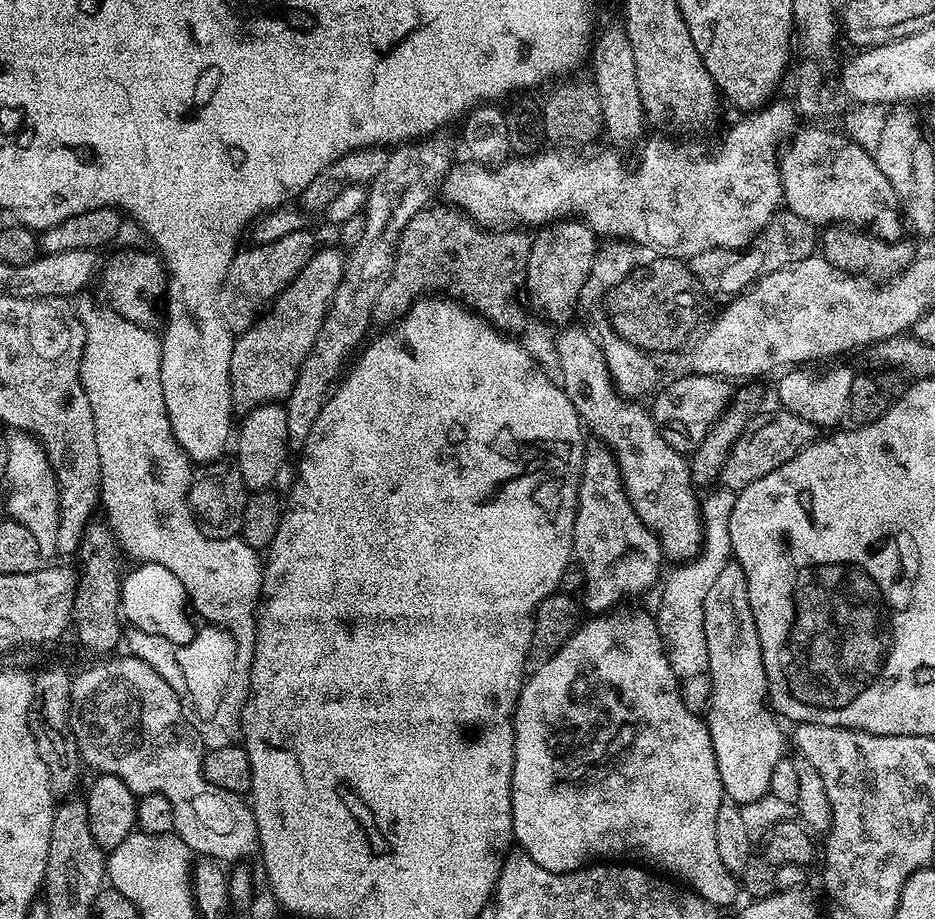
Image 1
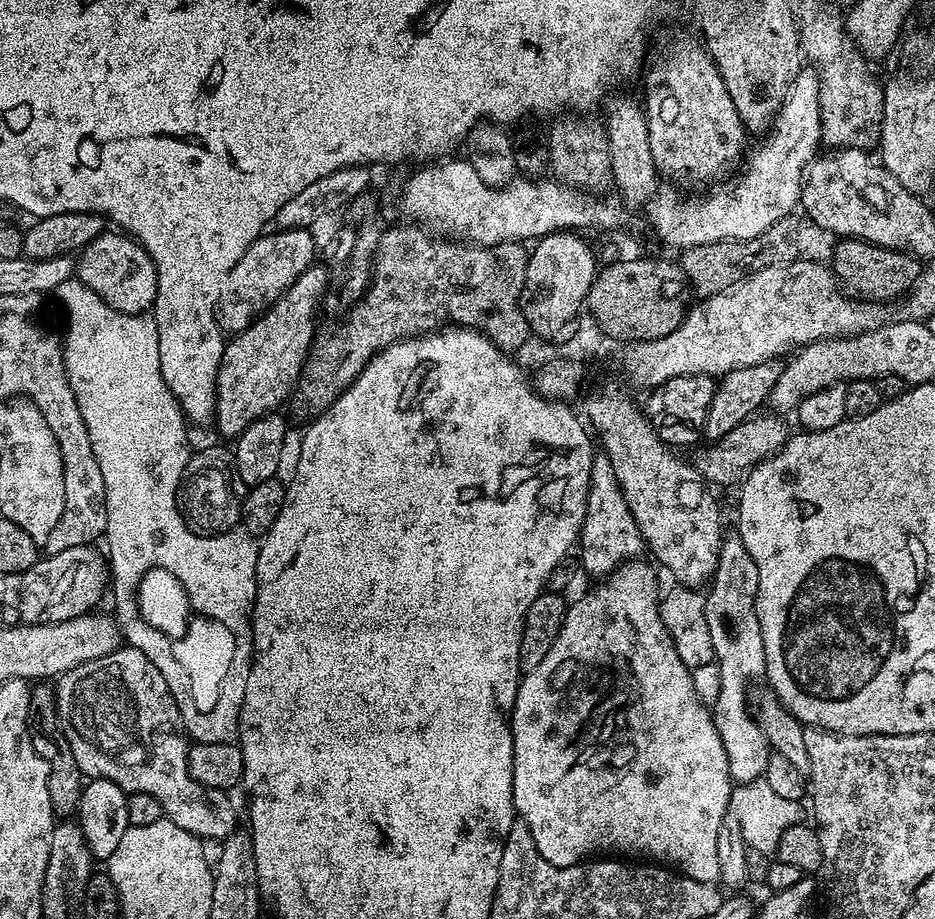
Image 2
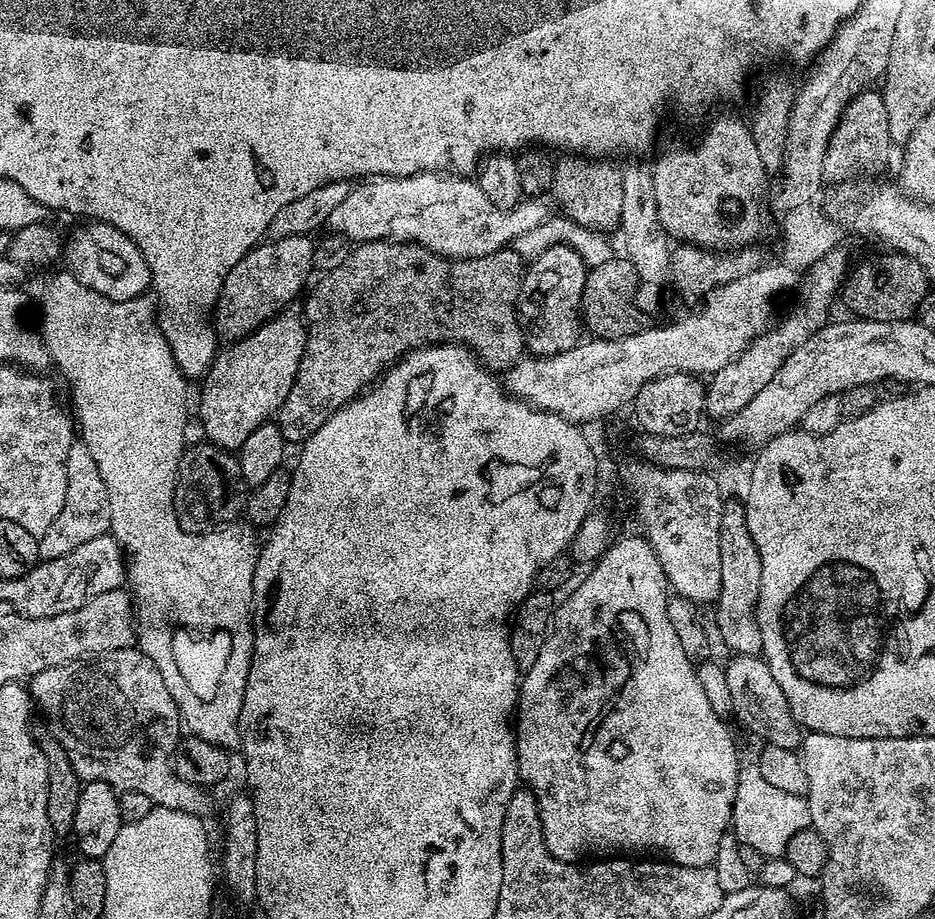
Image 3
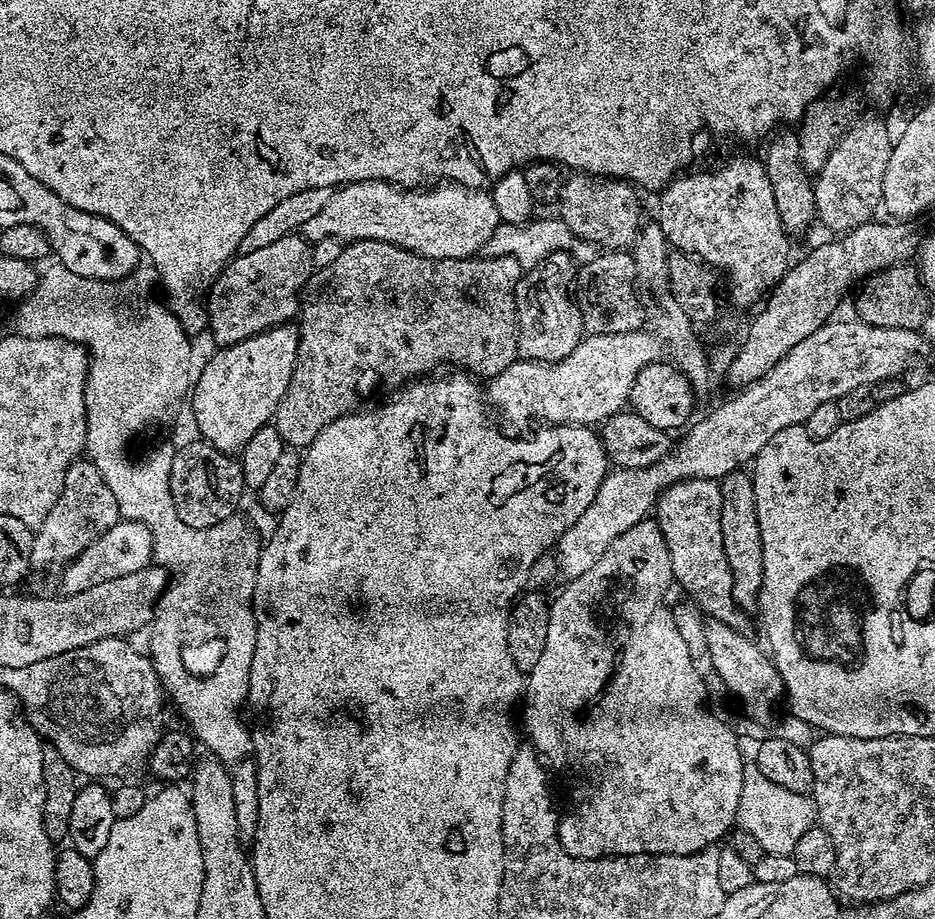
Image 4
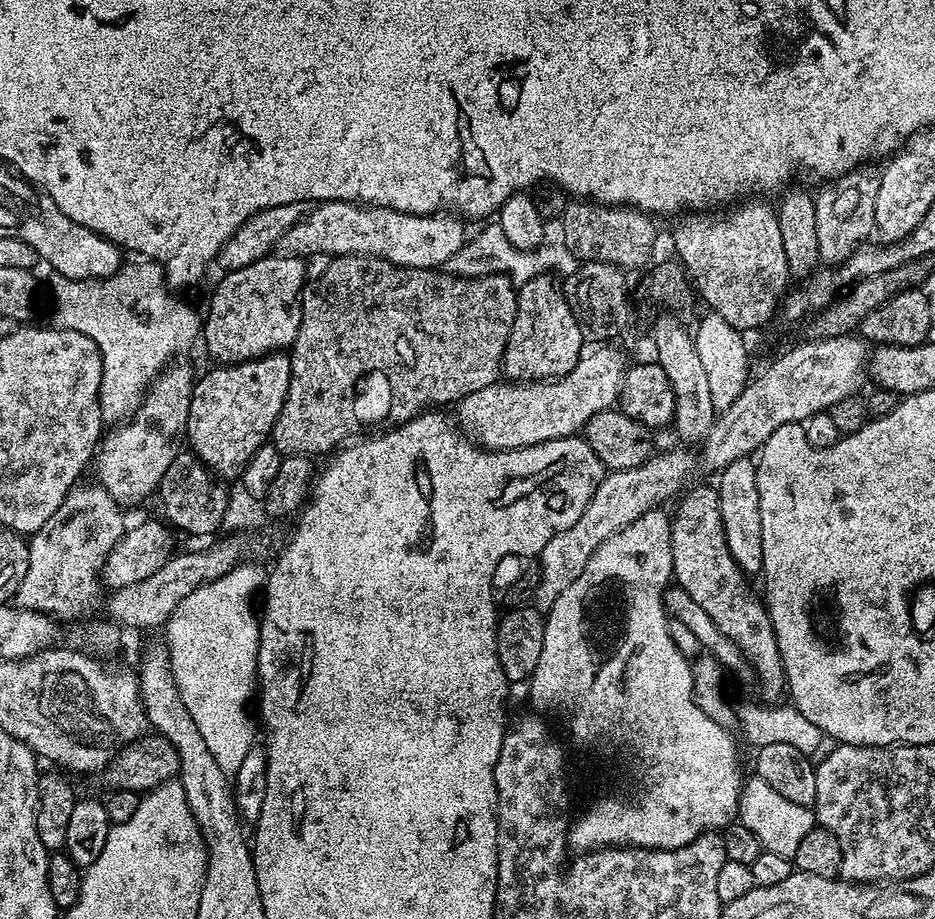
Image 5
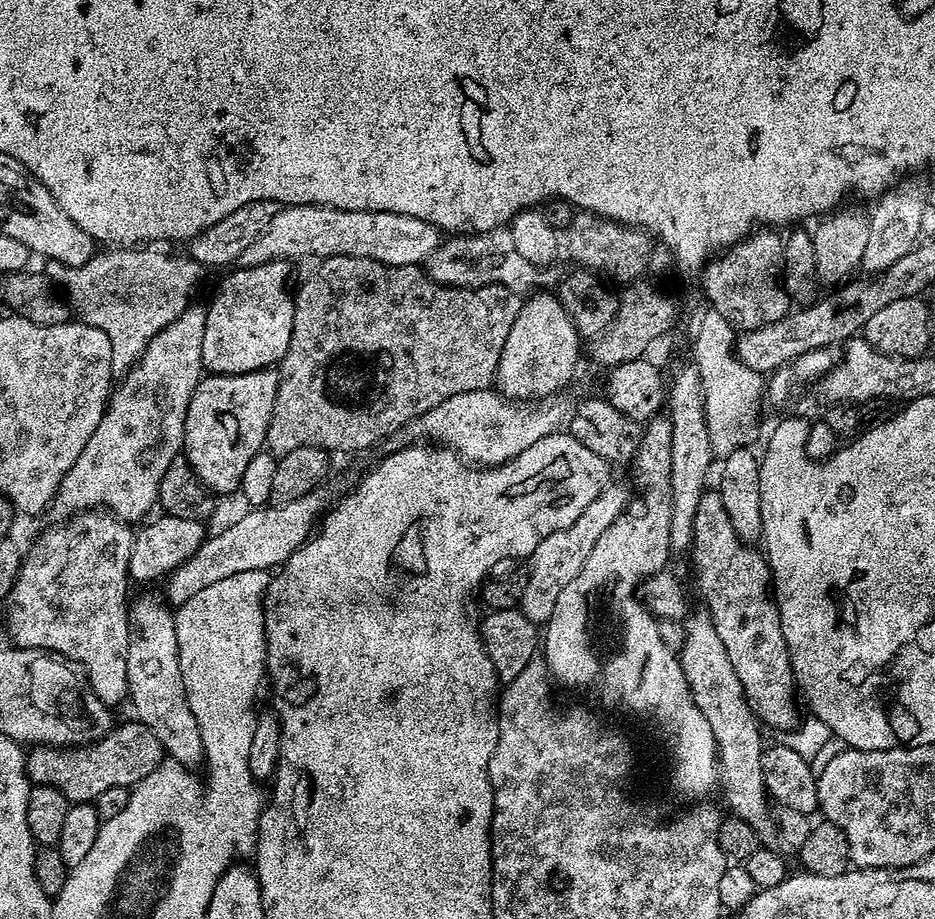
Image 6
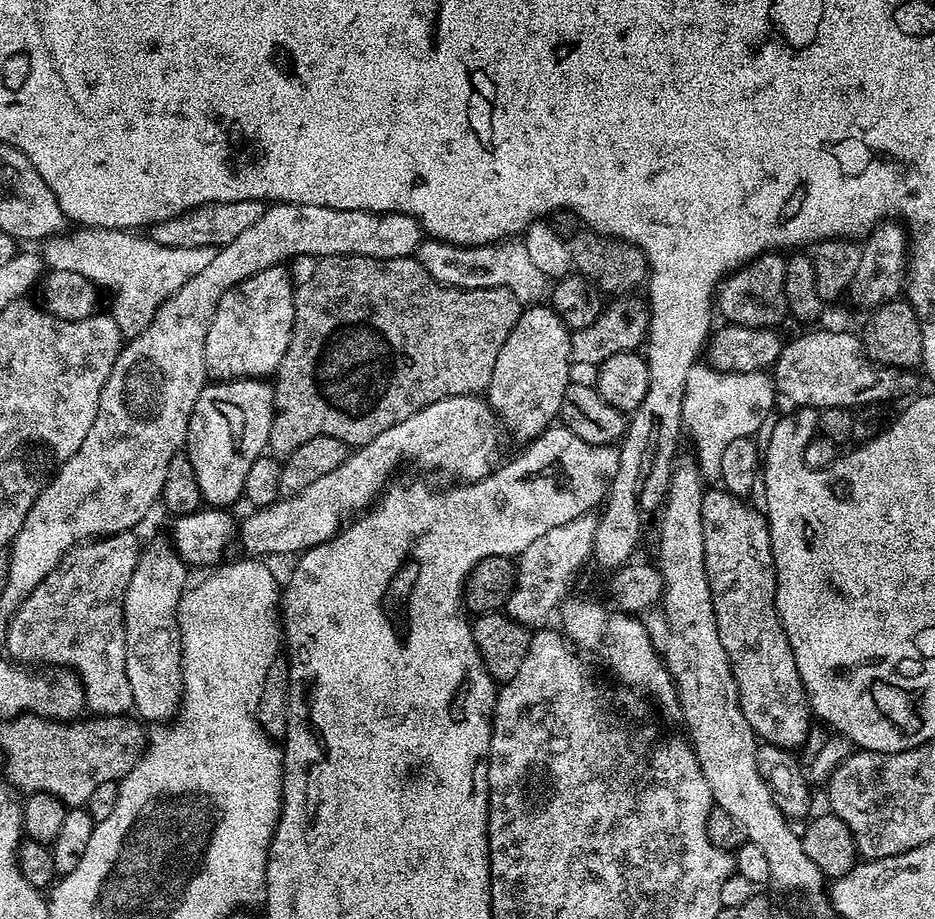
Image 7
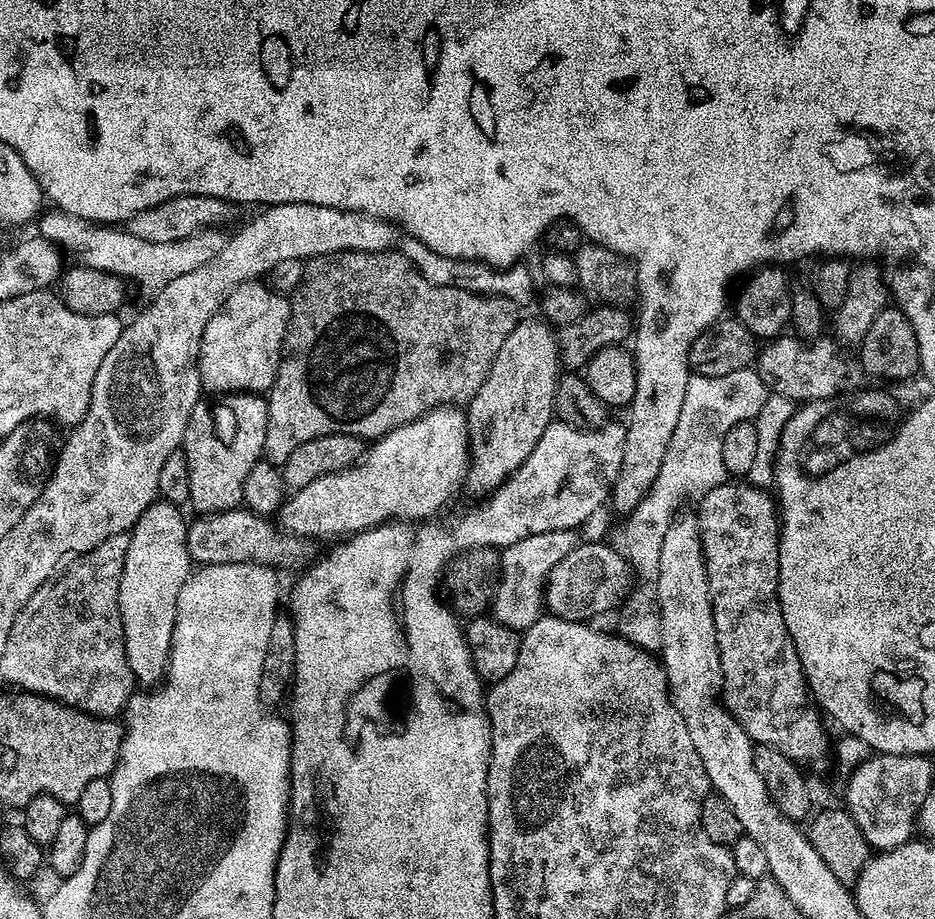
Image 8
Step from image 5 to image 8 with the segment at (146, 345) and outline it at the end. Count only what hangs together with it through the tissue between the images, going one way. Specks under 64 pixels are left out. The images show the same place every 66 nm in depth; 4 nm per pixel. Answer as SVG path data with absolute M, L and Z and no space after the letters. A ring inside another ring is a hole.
M47 212L38 220L39 235L45 240L80 252L79 263L85 268L97 268L114 274L125 282L133 280L144 288L152 288L151 290L165 288L170 282L174 282L174 278L195 270L196 267L202 266L202 262L210 262L210 258L214 258L214 254L222 250L226 239L225 233L220 233L223 231L205 230L195 232L190 238L182 238L178 242L146 242L142 238L134 238L134 234L116 226L101 226L95 222L80 220L76 216Z

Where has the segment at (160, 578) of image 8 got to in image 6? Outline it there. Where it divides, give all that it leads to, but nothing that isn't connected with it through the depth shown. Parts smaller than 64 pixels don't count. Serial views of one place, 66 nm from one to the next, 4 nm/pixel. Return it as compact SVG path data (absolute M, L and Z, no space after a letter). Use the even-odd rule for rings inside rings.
M140 596L131 601L128 614L128 657L126 658L126 678L128 679L127 699L132 700L135 719L144 724L162 742L165 753L175 763L185 768L195 769L196 763L204 760L204 747L200 723L188 705L188 692L184 688L182 662L178 654L178 634L176 633L176 617L173 609L163 599L155 600L152 596Z

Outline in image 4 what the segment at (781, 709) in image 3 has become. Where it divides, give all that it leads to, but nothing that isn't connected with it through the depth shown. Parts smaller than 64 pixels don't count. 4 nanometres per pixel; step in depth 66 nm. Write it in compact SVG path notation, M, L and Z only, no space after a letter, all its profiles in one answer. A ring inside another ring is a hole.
M709 619L705 623L707 663L712 663L715 679L724 685L724 691L740 703L739 711L750 719L767 725L768 719L782 704L786 693L784 683L778 674L776 664L771 655L763 647L758 648L750 639L742 636L742 632L731 628L726 622Z

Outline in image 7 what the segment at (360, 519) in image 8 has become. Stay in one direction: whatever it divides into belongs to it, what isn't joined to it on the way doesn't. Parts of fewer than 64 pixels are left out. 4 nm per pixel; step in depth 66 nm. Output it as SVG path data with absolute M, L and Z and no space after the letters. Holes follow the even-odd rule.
M479 395L451 396L442 398L438 402L430 402L430 406L418 410L418 414L410 414L406 422L398 422L398 426L390 426L390 430L382 430L378 438L349 451L342 466L337 466L335 470L330 470L330 474L317 478L313 484L306 486L306 490L276 500L265 508L249 511L249 516L239 521L238 544L241 544L248 551L245 553L252 558L288 556L291 552L293 554L306 552L309 548L318 546L331 536L335 536L357 514L371 509L389 483L388 475L407 460L420 468L437 468L448 476L456 476L452 478L460 482L471 482L480 480L483 476L491 476L501 459L499 458L500 432L502 433L501 421L493 414L487 399Z

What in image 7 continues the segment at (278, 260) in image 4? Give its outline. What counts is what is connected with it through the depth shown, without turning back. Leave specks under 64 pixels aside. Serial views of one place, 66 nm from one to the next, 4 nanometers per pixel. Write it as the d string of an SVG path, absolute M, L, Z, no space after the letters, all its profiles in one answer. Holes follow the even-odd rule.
M284 264L258 270L250 278L230 286L214 310L210 330L206 334L206 366L209 377L222 380L258 380L264 378L264 356L284 356L290 346L294 326L294 280L288 277Z

